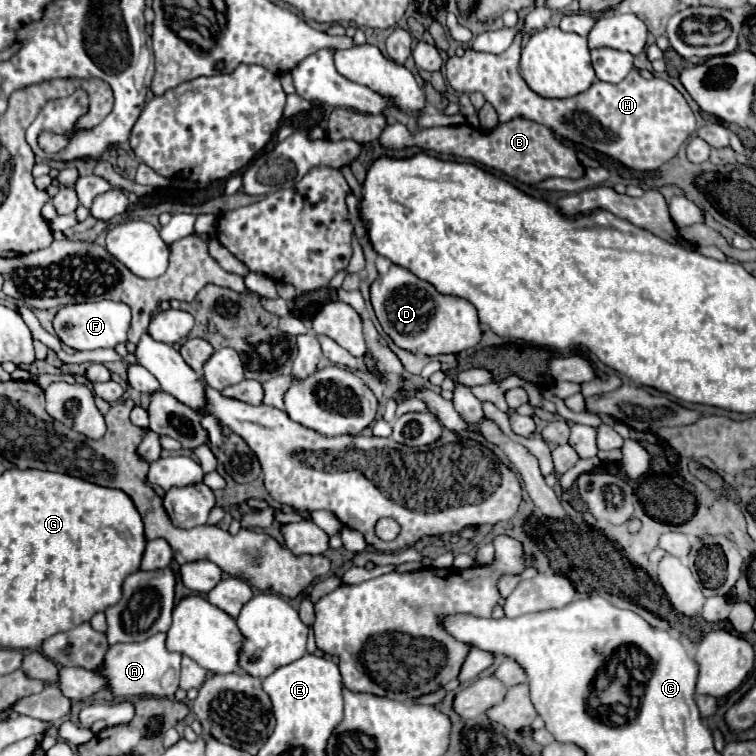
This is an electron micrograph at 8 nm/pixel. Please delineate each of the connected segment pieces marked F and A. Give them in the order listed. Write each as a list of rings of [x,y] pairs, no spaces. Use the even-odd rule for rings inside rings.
[[[100,300],[90,304],[72,304],[58,310],[54,318],[54,330],[58,338],[74,350],[96,350],[96,348],[116,348],[116,344],[126,342],[130,328],[130,306],[112,300]]]
[[[154,634],[144,642],[134,644],[116,644],[110,646],[104,658],[102,674],[110,682],[110,692],[120,698],[152,694],[152,696],[168,696],[172,698],[178,690],[178,676],[180,676],[180,654],[166,650],[166,634]]]

